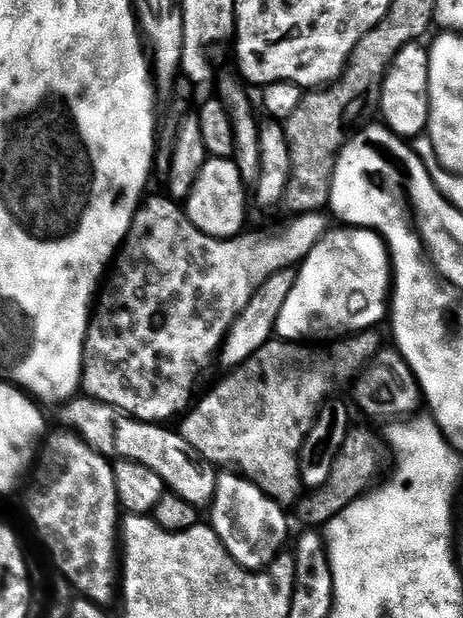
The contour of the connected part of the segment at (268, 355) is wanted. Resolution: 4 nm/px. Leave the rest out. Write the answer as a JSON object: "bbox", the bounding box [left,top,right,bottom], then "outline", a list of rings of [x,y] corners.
{"bbox":[180,336,364,508],"outline":[[[346,336],[341,340],[335,341],[334,346],[330,350],[330,354],[326,350],[313,350],[313,345],[299,344],[296,342],[284,342],[281,340],[271,340],[265,342],[261,348],[258,349],[255,354],[248,356],[248,360],[244,360],[239,366],[233,367],[229,371],[230,374],[227,378],[222,378],[202,399],[193,403],[192,409],[181,419],[182,426],[180,425],[180,433],[184,441],[188,444],[192,444],[194,451],[198,453],[199,459],[204,462],[210,463],[215,468],[221,468],[226,472],[233,472],[241,474],[249,482],[255,482],[260,489],[273,498],[279,506],[283,508],[290,508],[297,503],[300,495],[303,493],[304,487],[302,485],[302,477],[298,475],[298,453],[302,451],[302,441],[308,436],[310,426],[314,422],[314,416],[321,408],[323,402],[327,401],[331,397],[330,394],[334,390],[334,382],[346,382],[349,383],[351,379],[355,377],[363,369],[364,361],[362,362],[362,342],[361,337],[358,336]]]}

